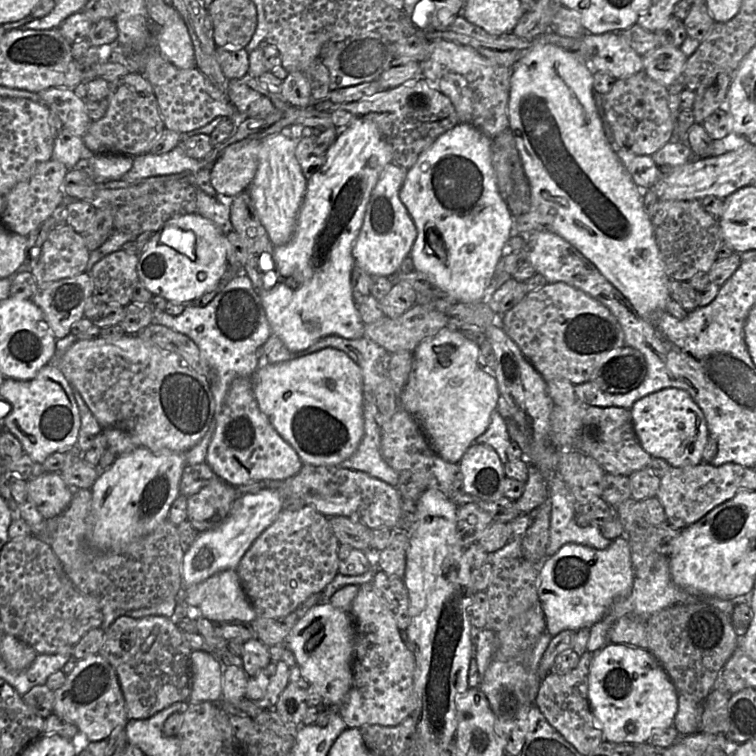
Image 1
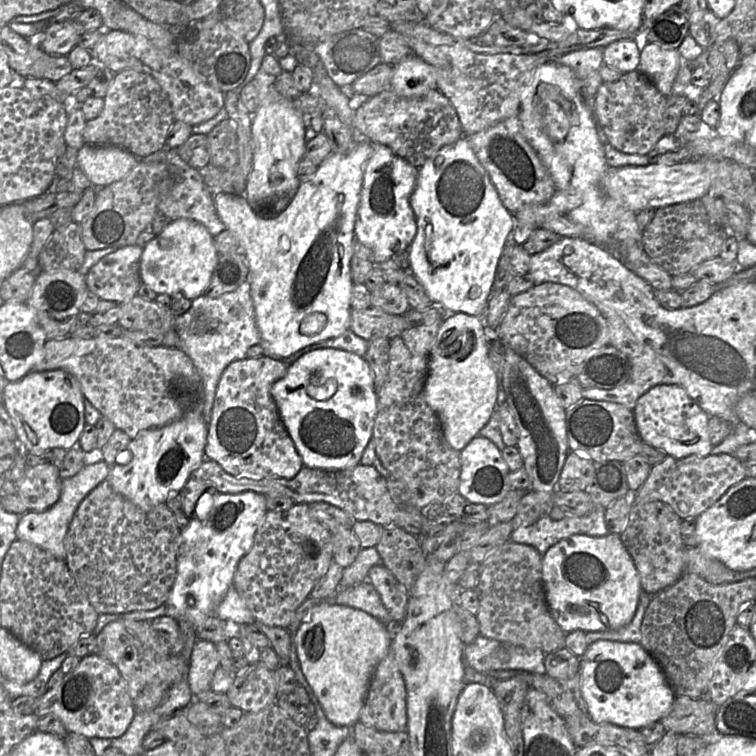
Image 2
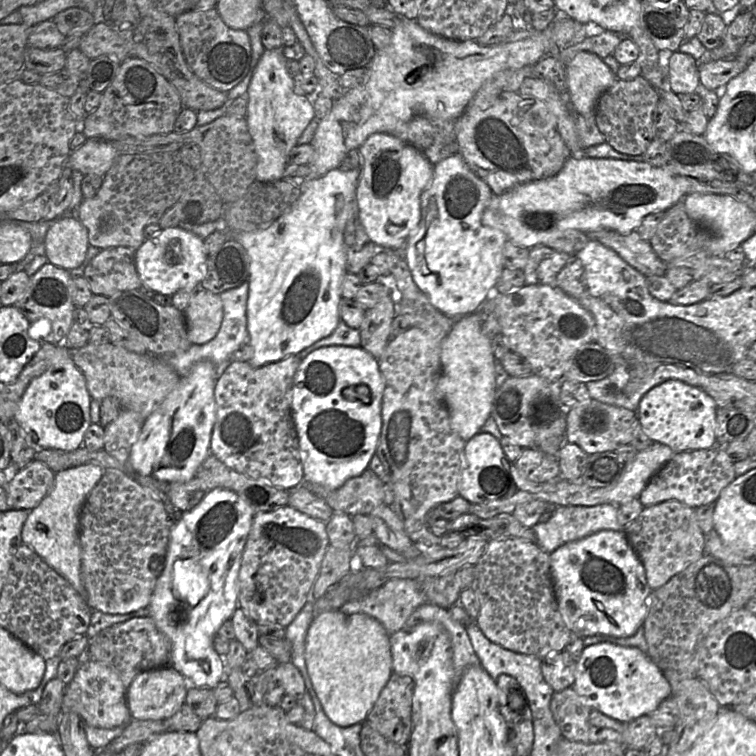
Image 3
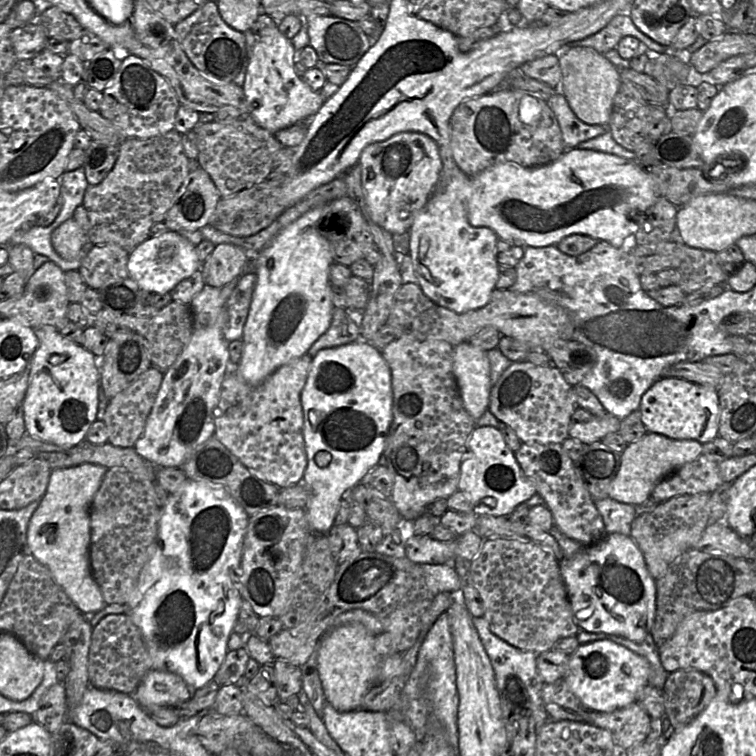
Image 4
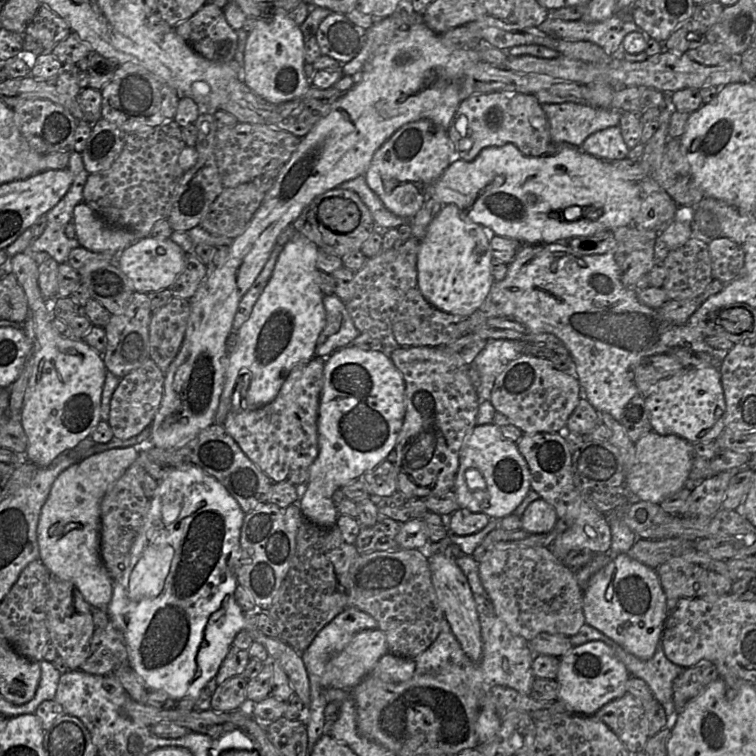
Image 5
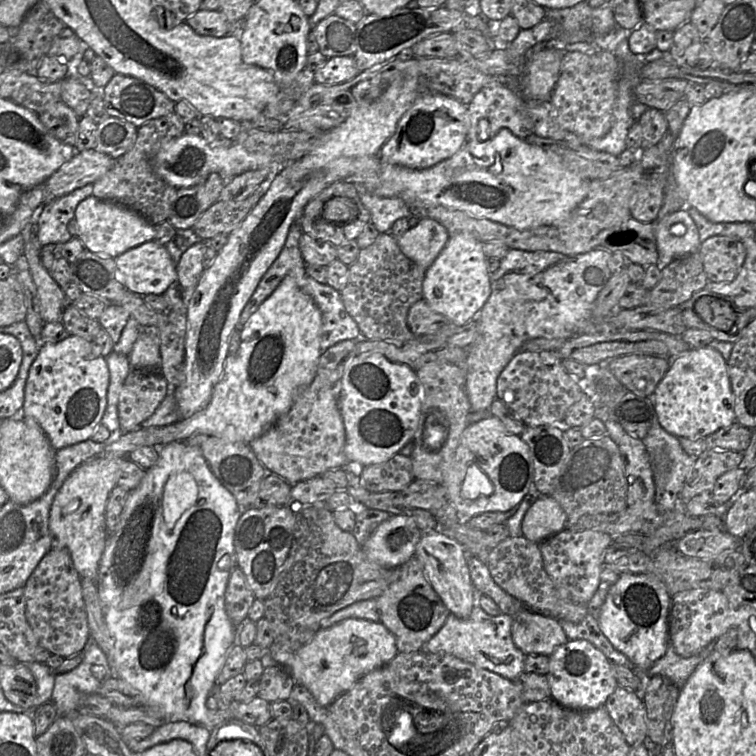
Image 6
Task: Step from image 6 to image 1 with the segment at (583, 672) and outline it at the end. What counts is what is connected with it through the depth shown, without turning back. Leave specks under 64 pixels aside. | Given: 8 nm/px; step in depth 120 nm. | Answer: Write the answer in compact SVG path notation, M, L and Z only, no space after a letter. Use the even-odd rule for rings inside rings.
M607 643L599 652L593 654L594 657L589 673L588 698L592 713L603 732L604 741L622 744L645 743L655 732L661 732L662 730L673 725L674 719L678 712L679 693L662 665L656 660L649 650L632 645Z

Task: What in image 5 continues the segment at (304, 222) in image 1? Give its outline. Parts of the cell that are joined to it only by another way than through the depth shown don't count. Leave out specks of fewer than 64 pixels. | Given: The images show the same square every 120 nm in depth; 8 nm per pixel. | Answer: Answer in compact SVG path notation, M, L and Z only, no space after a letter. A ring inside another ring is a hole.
M300 234L284 245L268 284L237 334L236 350L228 354L215 423L222 425L231 412L235 387L241 376L249 378L248 389L241 399L242 409L256 409L275 399L292 370L316 357L317 341L326 326L324 294L318 284L316 266L318 251L313 242Z

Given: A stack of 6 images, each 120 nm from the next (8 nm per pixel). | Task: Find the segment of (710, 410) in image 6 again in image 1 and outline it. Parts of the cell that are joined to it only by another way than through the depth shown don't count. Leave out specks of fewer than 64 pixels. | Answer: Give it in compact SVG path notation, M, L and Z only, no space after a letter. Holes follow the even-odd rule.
M664 388L637 400L629 410L637 439L651 457L664 459L672 467L702 462L709 430L702 410L687 391Z

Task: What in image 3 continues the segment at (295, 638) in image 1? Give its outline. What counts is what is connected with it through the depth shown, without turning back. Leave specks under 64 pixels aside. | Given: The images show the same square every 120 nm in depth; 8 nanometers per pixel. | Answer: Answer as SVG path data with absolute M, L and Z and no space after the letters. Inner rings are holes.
M331 610L315 616L307 630L305 660L312 686L325 714L340 727L367 721L367 715L394 673L390 634L377 619L364 613L345 614L340 610Z

